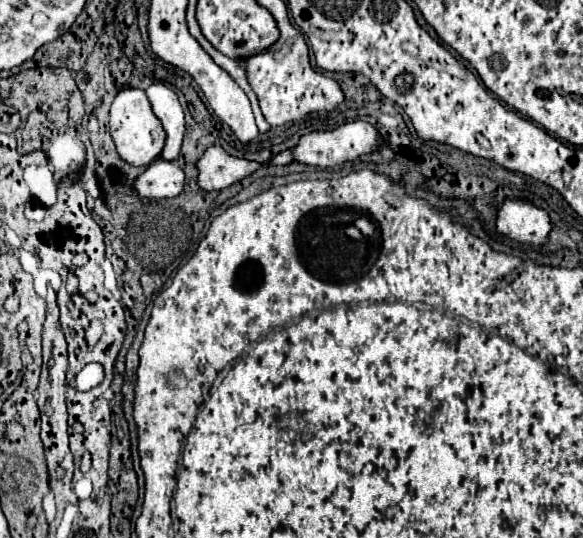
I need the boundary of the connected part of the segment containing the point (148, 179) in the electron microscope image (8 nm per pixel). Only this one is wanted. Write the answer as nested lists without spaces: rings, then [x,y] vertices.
[[[156,162],[146,166],[142,176],[134,180],[134,192],[144,198],[160,200],[178,196],[184,188],[184,172],[172,162]]]

